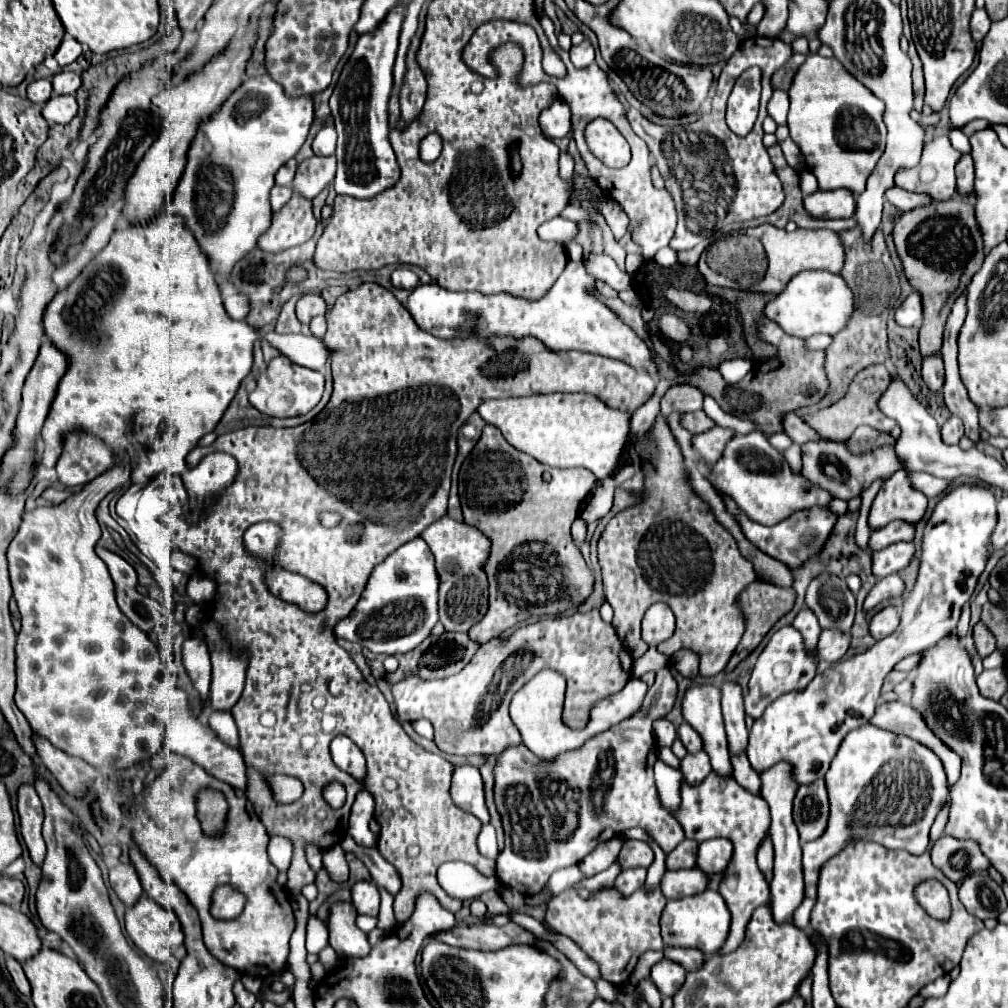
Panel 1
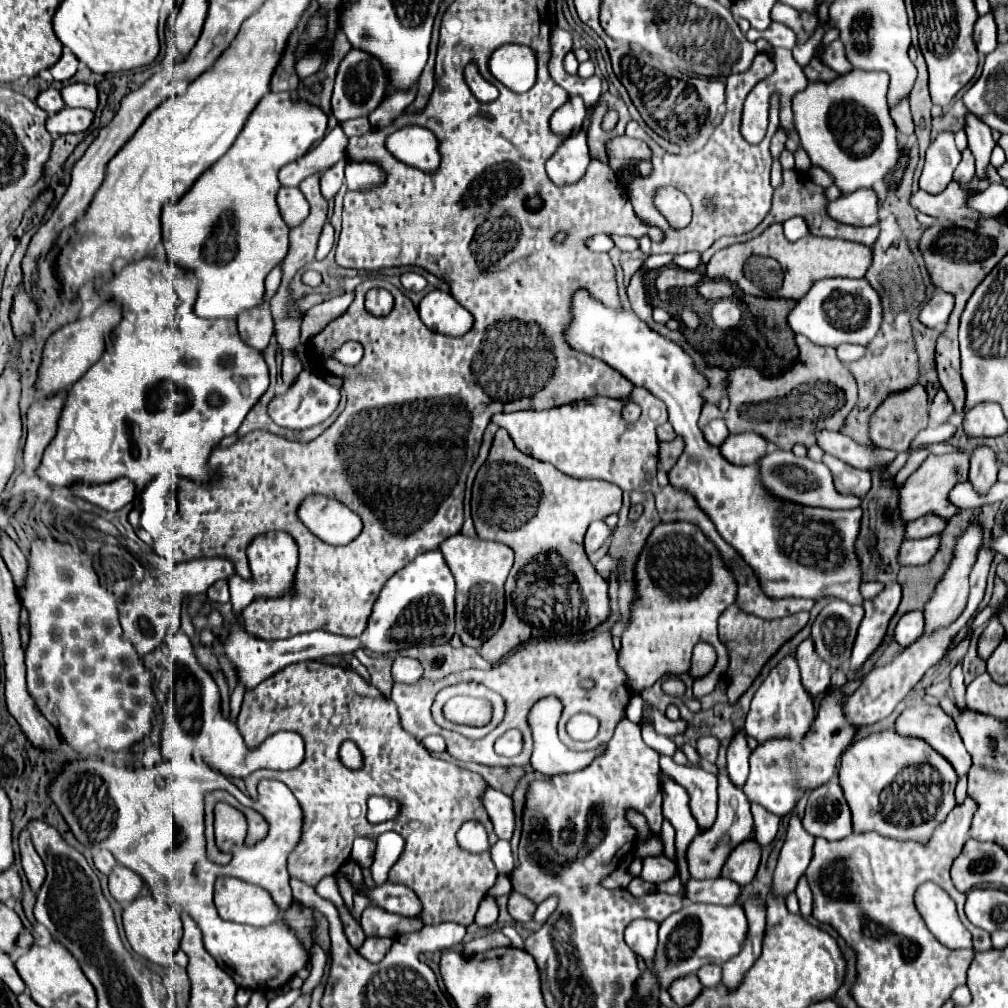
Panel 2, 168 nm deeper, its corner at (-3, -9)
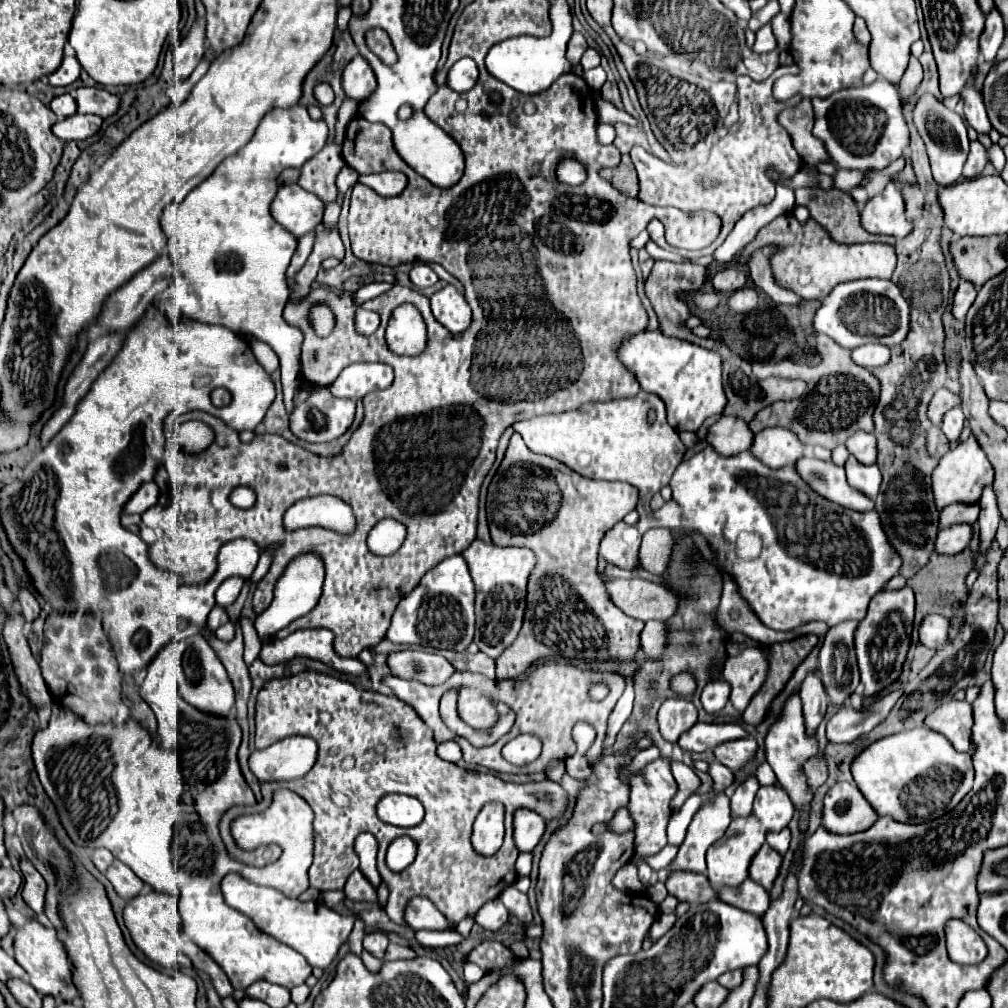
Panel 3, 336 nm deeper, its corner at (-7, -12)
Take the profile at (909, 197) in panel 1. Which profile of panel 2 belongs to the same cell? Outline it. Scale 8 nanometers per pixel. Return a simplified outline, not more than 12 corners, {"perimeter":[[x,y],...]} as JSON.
{"perimeter":[[950,181],[942,193],[916,191],[914,209],[938,219],[984,219],[974,193]]}

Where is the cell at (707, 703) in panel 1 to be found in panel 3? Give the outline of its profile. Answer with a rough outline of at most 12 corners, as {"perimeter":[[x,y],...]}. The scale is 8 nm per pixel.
{"perimeter":[[754,814],[734,818],[706,854],[712,886],[738,886],[764,844]]}

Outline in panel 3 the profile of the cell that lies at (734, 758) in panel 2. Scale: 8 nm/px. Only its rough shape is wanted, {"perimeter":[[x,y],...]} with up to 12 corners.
{"perimeter":[[750,774],[732,794],[732,816],[748,816],[758,792]]}

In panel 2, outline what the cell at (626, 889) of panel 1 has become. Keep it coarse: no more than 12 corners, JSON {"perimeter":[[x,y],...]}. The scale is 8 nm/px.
{"perimeter":[[636,877],[628,889],[634,895],[654,891],[656,885],[642,881]]}

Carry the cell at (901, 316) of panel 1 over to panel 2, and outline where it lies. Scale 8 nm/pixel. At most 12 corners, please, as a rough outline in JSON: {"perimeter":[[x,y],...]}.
{"perimeter":[[946,291],[922,307],[920,321],[944,331],[954,309],[954,295]]}

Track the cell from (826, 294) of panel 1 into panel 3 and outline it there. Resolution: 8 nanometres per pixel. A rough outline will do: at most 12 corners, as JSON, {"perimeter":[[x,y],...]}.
{"perimeter":[[892,280],[836,286],[812,328],[844,348],[896,346],[910,304]]}

